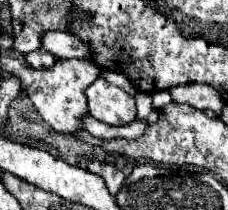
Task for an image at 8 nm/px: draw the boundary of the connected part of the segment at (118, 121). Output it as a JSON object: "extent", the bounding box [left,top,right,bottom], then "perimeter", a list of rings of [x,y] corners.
{"extent":[86,78,136,126],"perimeter":[[[96,78],[86,90],[88,110],[96,119],[113,126],[130,124],[136,118],[136,102],[122,88]]]}

